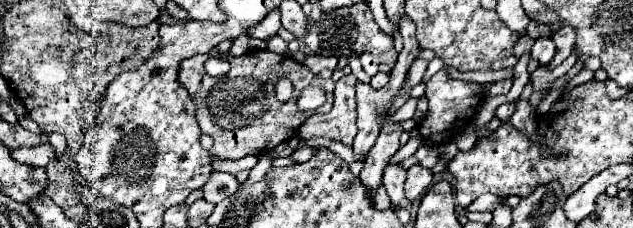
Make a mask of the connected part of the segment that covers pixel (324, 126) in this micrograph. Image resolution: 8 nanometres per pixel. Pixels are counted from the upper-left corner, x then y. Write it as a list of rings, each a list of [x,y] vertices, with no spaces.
[[[343,75],[335,83],[335,105],[327,115],[311,115],[299,129],[299,139],[329,137],[345,145],[353,143],[357,135],[357,111],[355,111],[355,81],[357,77]]]

